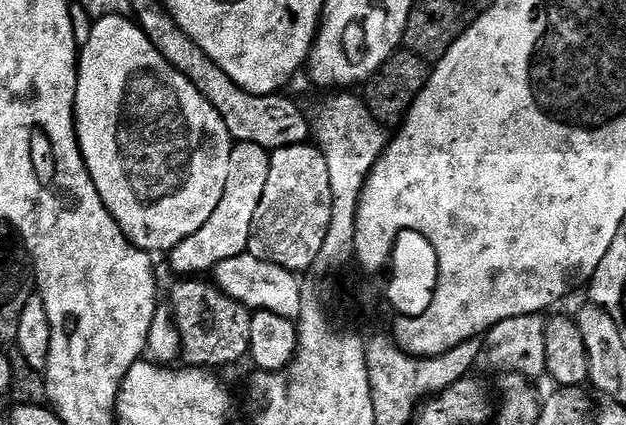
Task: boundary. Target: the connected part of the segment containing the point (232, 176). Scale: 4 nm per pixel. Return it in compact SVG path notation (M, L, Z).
M236 142L231 150L230 165L226 174L226 183L222 191L219 191L218 199L214 212L211 213L210 220L206 222L194 235L180 241L173 249L168 258L174 271L180 273L180 276L196 276L198 272L213 271L215 266L224 259L233 259L234 256L242 255L249 251L252 237L252 220L254 212L265 192L266 181L269 175L269 160L271 155L269 151L264 150L260 145L253 142Z

